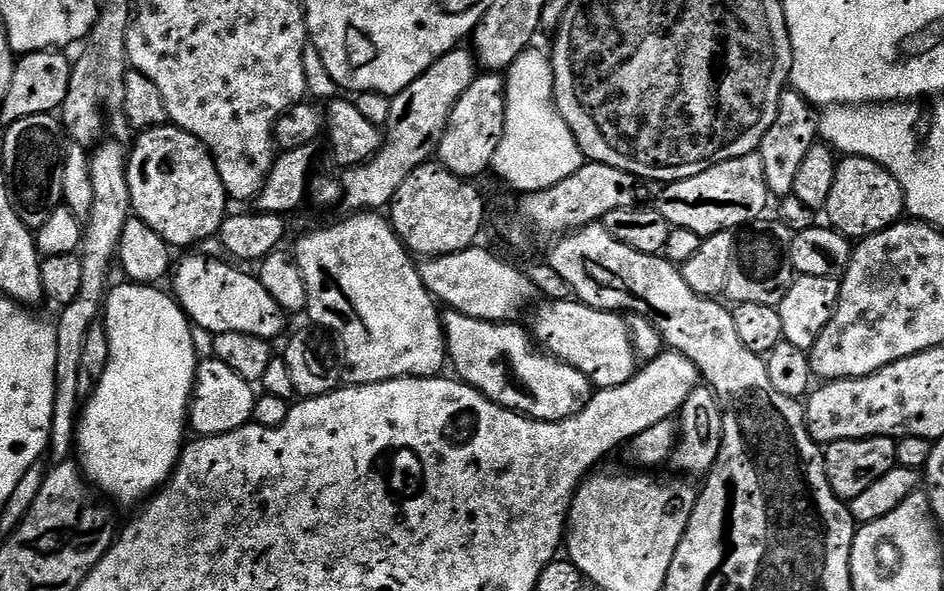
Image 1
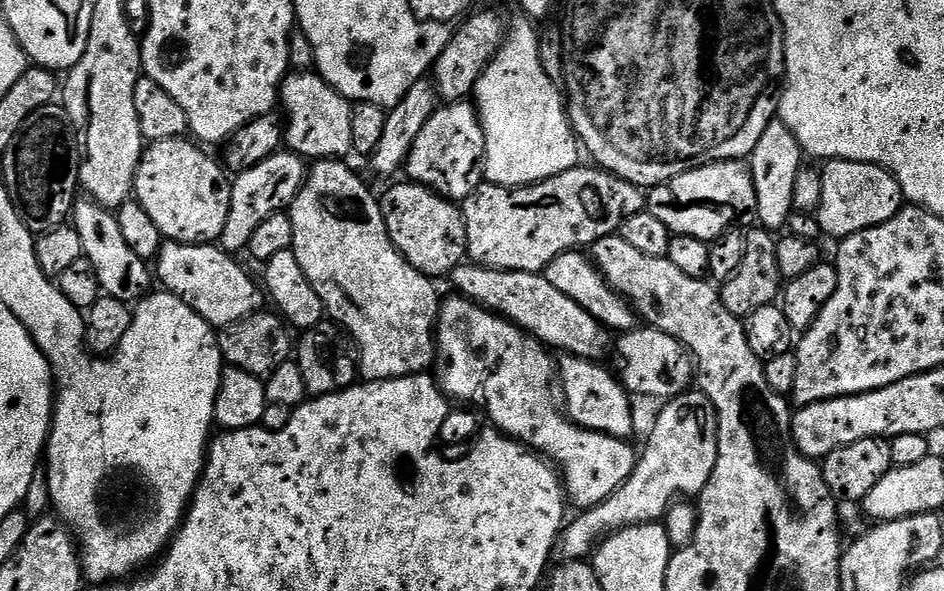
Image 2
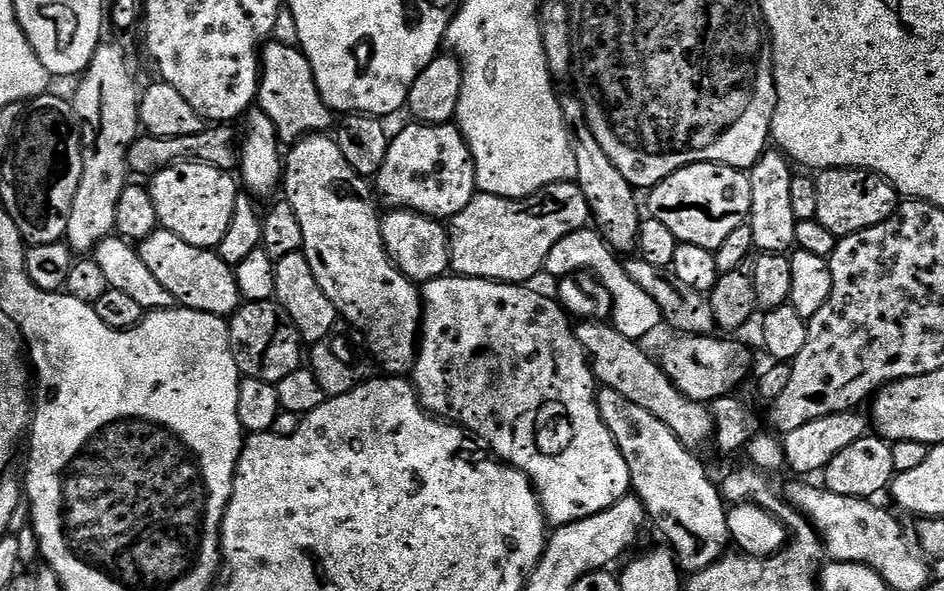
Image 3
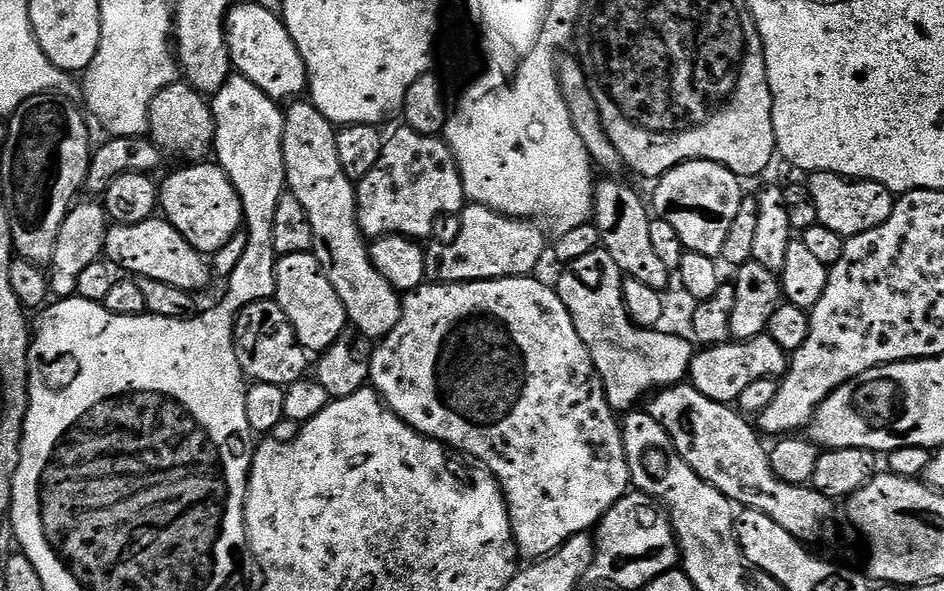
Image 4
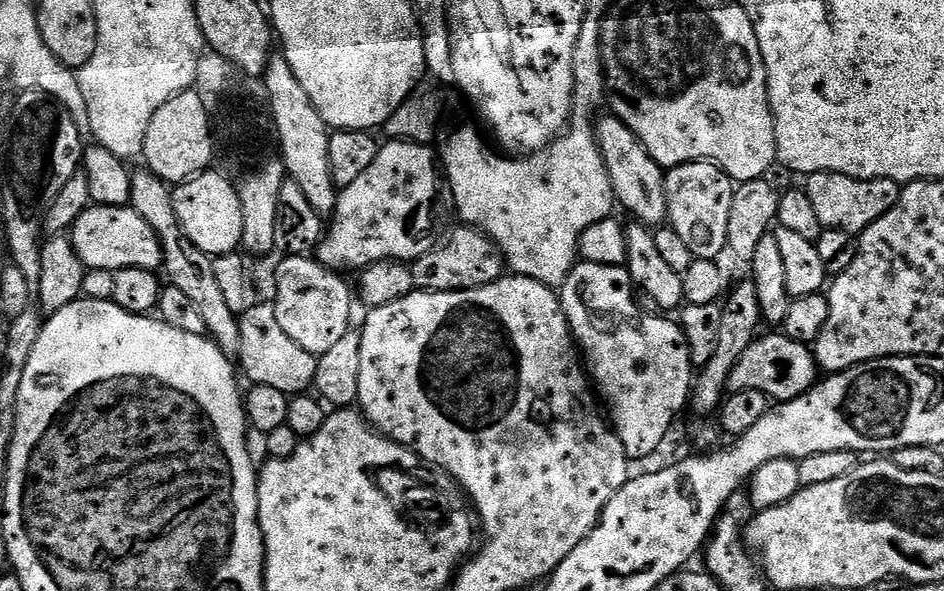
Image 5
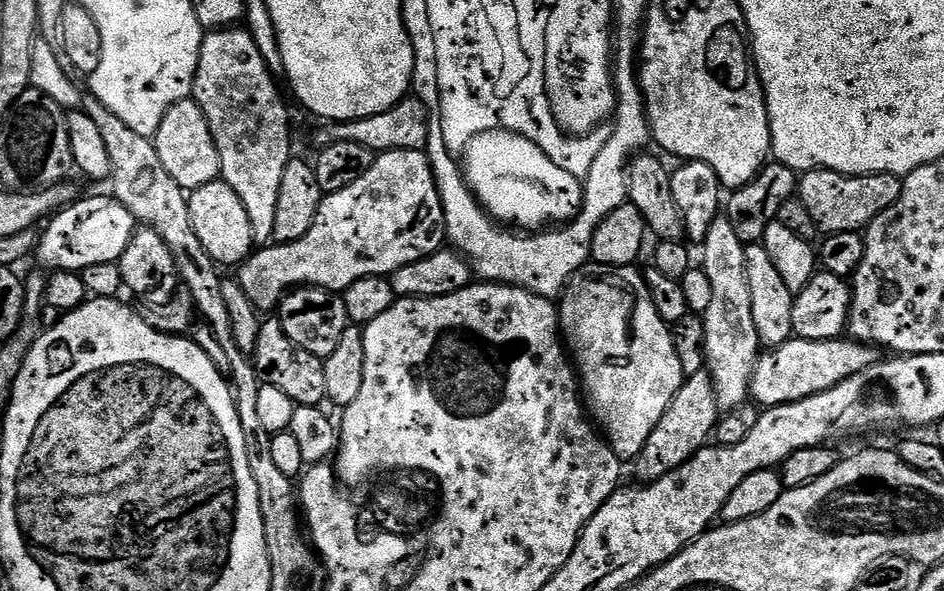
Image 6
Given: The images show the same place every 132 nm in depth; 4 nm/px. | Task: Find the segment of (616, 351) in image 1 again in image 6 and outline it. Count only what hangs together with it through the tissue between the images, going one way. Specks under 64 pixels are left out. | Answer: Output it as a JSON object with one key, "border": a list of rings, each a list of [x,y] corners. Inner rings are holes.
{"border":[[[793,338],[782,346],[765,351],[756,361],[750,382],[750,396],[764,410],[777,408],[783,404],[793,404],[802,398],[822,394],[838,386],[838,382],[846,382],[846,378],[866,370],[868,366],[880,363],[881,359],[881,349],[851,338],[835,340]]]}

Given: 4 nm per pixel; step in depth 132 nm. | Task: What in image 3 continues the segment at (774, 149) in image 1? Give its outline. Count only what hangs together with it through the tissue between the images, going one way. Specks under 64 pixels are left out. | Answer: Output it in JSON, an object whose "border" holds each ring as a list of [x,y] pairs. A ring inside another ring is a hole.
{"border":[[[766,150],[750,169],[750,223],[756,248],[760,252],[787,253],[795,245],[797,220],[790,199],[790,182],[794,175],[794,168],[791,167],[793,165],[783,152]]]}

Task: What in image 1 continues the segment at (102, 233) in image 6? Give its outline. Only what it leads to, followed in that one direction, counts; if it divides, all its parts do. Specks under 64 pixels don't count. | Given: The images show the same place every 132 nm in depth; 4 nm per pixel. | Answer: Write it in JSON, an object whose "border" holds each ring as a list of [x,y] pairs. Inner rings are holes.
{"border":[[[199,254],[188,256],[179,264],[180,261],[170,276],[171,291],[180,309],[199,331],[201,328],[207,334],[250,334],[269,342],[275,341],[275,336],[285,335],[286,314],[278,306],[278,302],[274,302],[274,298],[266,294],[266,286],[262,286],[260,279],[242,274],[224,260],[212,260]]]}

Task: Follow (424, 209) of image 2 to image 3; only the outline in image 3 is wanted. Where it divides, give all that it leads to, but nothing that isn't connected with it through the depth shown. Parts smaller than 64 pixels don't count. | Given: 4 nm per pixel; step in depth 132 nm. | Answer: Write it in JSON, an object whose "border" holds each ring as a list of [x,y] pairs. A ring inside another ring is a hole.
{"border":[[[394,208],[381,215],[380,233],[389,260],[413,284],[426,285],[449,271],[452,259],[448,245],[448,229],[433,216],[411,212],[409,208]]]}

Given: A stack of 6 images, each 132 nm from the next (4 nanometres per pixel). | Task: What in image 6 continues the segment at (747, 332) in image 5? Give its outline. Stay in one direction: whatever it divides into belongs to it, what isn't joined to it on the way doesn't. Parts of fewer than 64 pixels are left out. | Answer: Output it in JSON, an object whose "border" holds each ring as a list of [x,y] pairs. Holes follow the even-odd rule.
{"border":[[[705,370],[687,377],[676,397],[670,402],[666,414],[662,414],[662,422],[654,426],[654,434],[650,434],[647,446],[634,461],[641,481],[660,480],[666,474],[678,470],[678,466],[682,466],[694,453],[709,443],[716,430],[716,421],[721,415],[722,410],[716,401],[711,374]]]}

